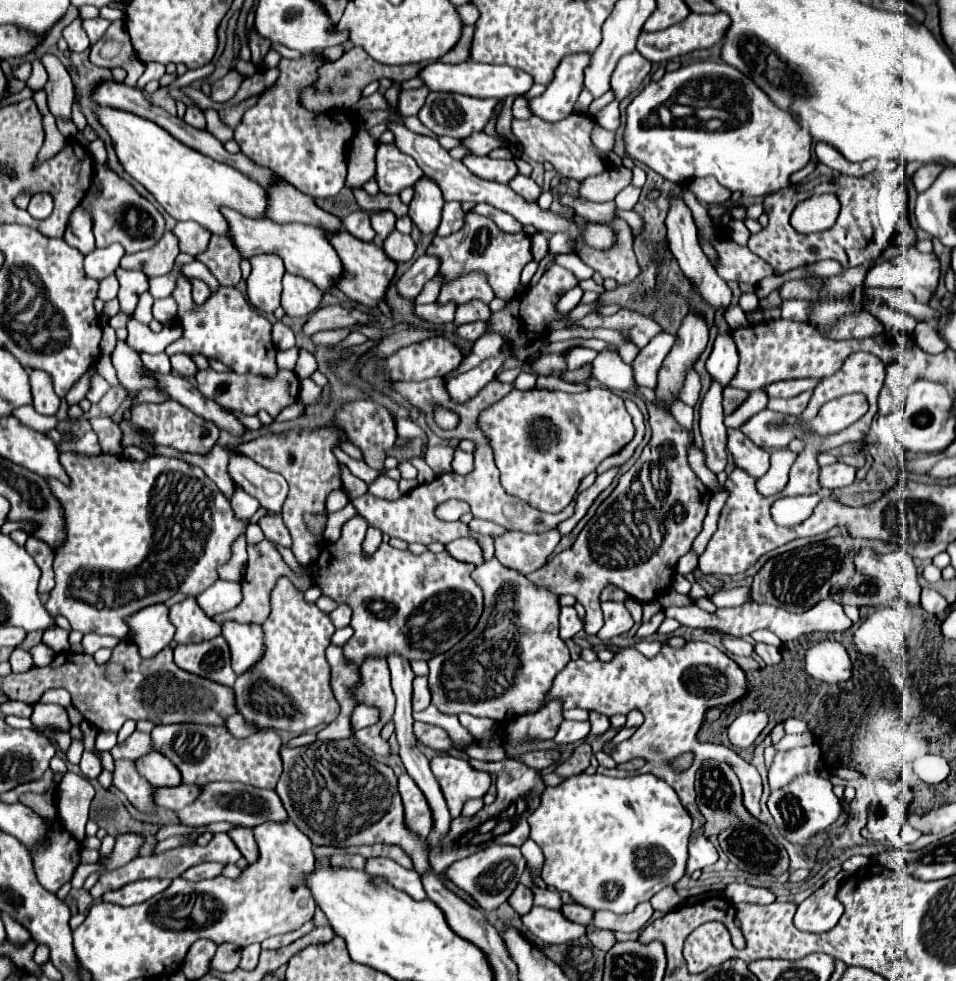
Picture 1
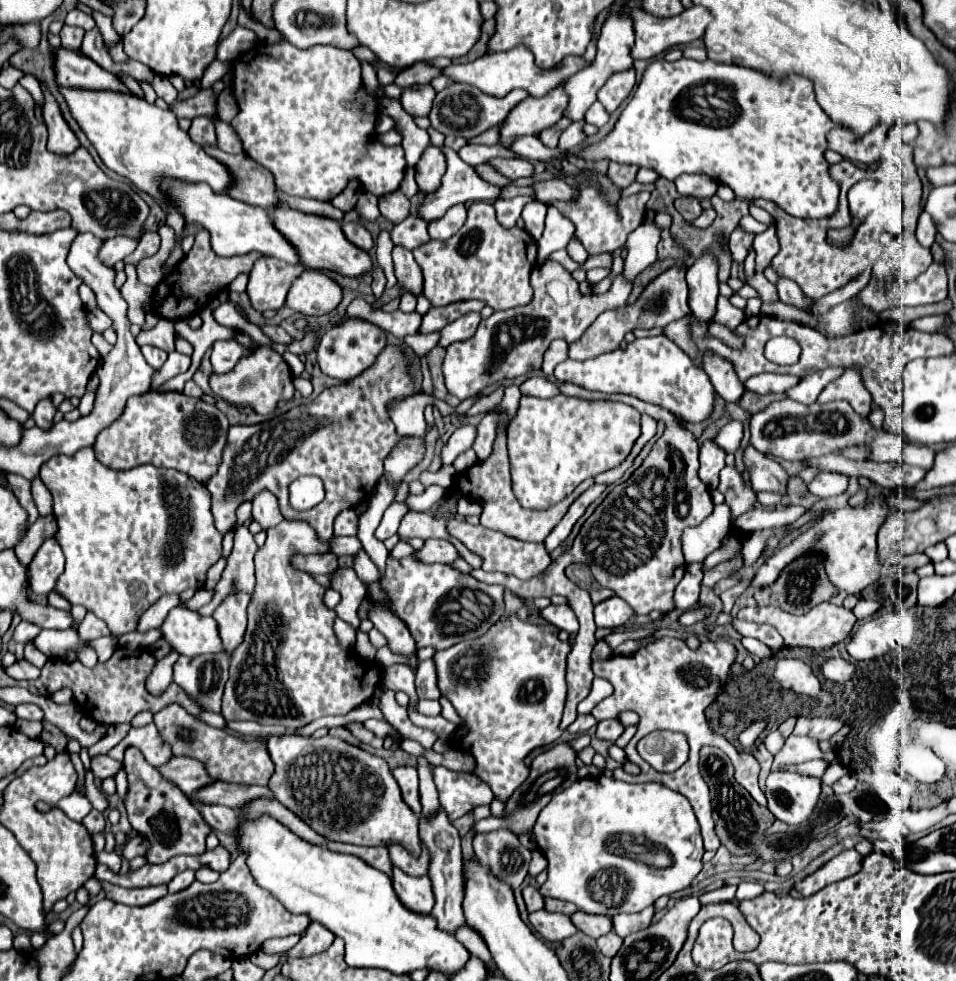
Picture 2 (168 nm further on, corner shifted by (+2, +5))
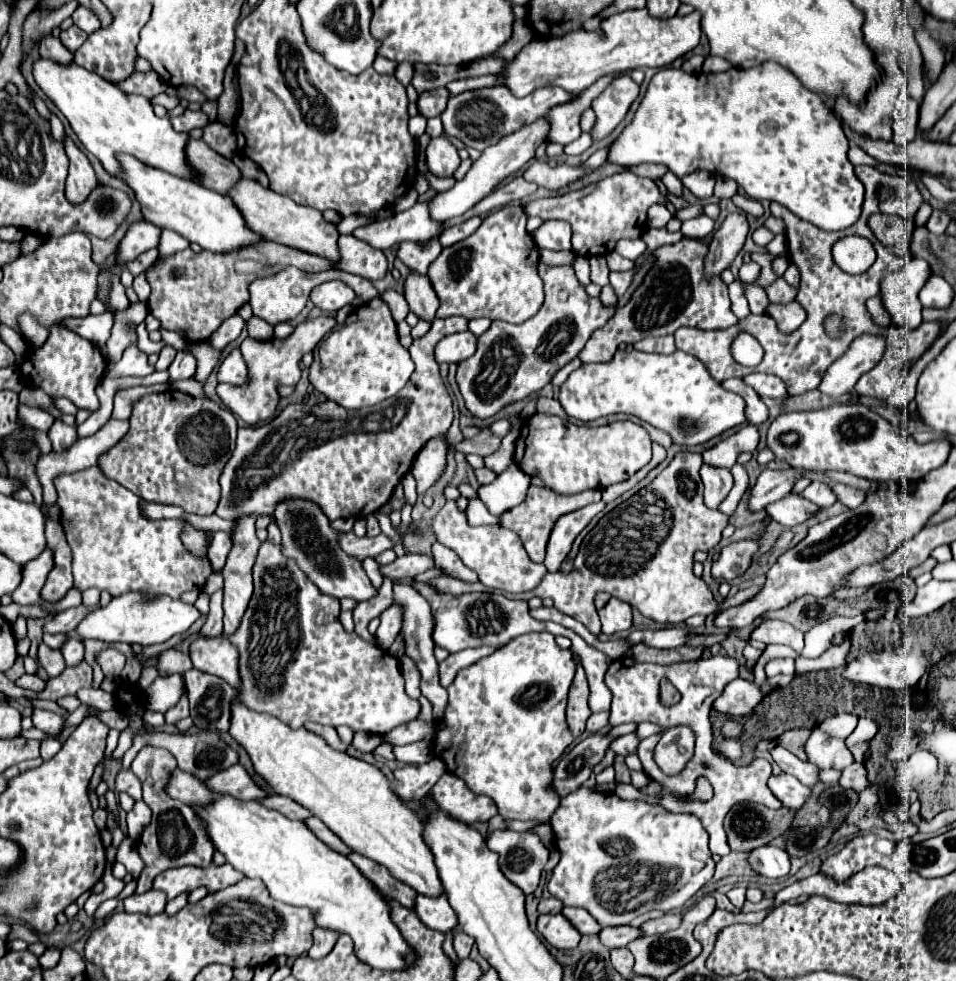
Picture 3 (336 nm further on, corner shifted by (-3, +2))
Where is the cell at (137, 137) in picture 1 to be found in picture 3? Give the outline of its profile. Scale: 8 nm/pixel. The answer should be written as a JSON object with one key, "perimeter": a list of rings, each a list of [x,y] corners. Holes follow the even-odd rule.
{"perimeter":[[[37,59],[33,63],[33,77],[43,93],[65,115],[83,147],[101,161],[107,173],[113,175],[119,171],[119,163],[115,159],[117,153],[131,153],[149,167],[169,171],[177,177],[195,179],[185,159],[187,135],[173,131],[167,117],[159,119],[153,113],[153,105],[145,97],[129,95],[117,85],[101,79],[97,73],[85,71],[75,63],[59,65],[51,59]]]}

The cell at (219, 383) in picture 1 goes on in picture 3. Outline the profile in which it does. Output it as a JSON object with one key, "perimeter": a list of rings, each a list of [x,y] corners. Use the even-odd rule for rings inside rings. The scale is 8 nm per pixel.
{"perimeter":[[[315,317],[315,319],[307,319],[303,323],[299,323],[293,333],[287,339],[269,339],[269,341],[257,341],[247,337],[241,343],[241,353],[243,359],[249,367],[249,383],[243,387],[235,387],[235,385],[227,385],[227,383],[219,383],[217,385],[217,393],[223,401],[223,405],[237,417],[241,417],[245,423],[255,425],[261,421],[267,421],[269,417],[273,417],[277,401],[279,401],[279,393],[277,387],[279,385],[295,385],[301,377],[301,359],[305,353],[311,353],[317,343],[325,337],[325,333],[329,333],[331,329],[335,329],[337,319],[335,317]]]}

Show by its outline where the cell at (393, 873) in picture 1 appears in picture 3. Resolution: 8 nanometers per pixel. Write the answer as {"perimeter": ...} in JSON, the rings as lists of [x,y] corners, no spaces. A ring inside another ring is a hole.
{"perimeter":[[[417,895],[417,905],[415,905],[417,917],[423,921],[425,927],[441,933],[449,933],[459,925],[457,913],[451,909],[449,901],[445,895],[441,897],[425,897]]]}

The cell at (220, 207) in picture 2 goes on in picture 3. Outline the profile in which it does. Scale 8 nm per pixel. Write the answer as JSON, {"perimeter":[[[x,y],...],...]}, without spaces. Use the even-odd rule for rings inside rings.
{"perimeter":[[[117,155],[117,161],[121,163],[121,171],[115,177],[133,189],[135,199],[141,205],[143,219],[155,223],[157,227],[173,229],[189,243],[197,243],[213,253],[229,253],[237,247],[247,247],[261,241],[261,237],[245,225],[245,219],[229,197],[209,191],[195,181],[169,175],[167,171],[155,167],[147,167],[145,163],[133,159],[133,155]]]}

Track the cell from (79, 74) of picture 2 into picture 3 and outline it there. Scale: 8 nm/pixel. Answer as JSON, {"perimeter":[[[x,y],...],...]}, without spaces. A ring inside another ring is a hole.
{"perimeter":[[[51,33],[49,35],[43,35],[37,41],[37,49],[39,49],[39,55],[43,59],[55,59],[57,63],[71,63],[73,61],[73,55]]]}

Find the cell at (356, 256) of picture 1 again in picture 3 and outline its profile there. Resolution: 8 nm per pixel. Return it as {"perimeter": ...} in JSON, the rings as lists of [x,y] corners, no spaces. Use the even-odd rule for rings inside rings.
{"perimeter":[[[245,177],[227,191],[227,197],[233,199],[233,205],[245,217],[245,225],[251,231],[255,231],[257,235],[261,235],[263,239],[275,241],[281,245],[289,245],[289,247],[295,247],[301,251],[309,251],[313,255],[323,255],[323,257],[331,259],[333,263],[339,261],[339,251],[337,251],[339,233],[337,233],[335,225],[327,223],[321,217],[321,211],[317,211],[313,207],[301,207],[301,205],[293,203],[293,199],[287,199],[285,195],[275,195],[271,189],[265,189],[257,181],[245,179]]]}

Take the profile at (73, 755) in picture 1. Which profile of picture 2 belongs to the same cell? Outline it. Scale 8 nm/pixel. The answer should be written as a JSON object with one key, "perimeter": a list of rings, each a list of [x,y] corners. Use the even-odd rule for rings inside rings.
{"perimeter":[[[87,770],[85,772],[85,787],[86,797],[90,800],[94,809],[103,812],[109,807],[107,796],[95,786],[92,772]]]}

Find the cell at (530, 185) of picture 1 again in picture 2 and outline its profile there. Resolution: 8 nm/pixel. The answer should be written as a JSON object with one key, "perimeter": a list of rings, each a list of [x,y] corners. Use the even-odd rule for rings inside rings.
{"perimeter":[[[532,200],[524,206],[522,218],[526,222],[526,230],[534,240],[540,240],[542,230],[544,230],[544,216],[546,216],[546,204],[540,200]]]}

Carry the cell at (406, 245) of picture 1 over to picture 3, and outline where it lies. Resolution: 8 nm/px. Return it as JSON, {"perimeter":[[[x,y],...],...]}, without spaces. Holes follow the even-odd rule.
{"perimeter":[[[411,273],[405,281],[405,299],[409,303],[409,309],[423,321],[433,323],[435,311],[439,307],[439,299],[429,285],[429,279],[419,273]]]}

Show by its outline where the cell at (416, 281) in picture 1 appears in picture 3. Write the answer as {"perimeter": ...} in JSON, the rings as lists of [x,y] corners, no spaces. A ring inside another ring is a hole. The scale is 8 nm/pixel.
{"perimeter":[[[379,296],[357,307],[343,325],[335,327],[329,335],[323,337],[323,341],[315,349],[315,359],[309,367],[309,383],[313,385],[315,391],[325,395],[329,401],[335,401],[345,409],[361,409],[361,407],[377,405],[397,395],[409,381],[411,373],[413,373],[413,361],[409,357],[409,351],[399,343],[397,325],[391,317],[388,305]],[[351,341],[373,341],[373,345],[353,345]]]}

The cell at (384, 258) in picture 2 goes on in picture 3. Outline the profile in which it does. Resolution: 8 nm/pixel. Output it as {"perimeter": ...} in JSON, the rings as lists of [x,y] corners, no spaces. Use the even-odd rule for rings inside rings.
{"perimeter":[[[385,291],[385,293],[381,295],[381,299],[389,305],[389,309],[391,309],[391,313],[393,313],[393,319],[395,319],[397,323],[407,317],[409,307],[407,307],[405,297],[403,297],[401,293],[397,293],[397,291]]]}

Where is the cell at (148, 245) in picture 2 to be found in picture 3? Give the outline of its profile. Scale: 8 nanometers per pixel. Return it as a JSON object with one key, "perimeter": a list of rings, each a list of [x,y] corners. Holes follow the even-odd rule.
{"perimeter":[[[149,249],[149,251],[145,251],[145,253],[137,255],[137,259],[129,261],[125,267],[129,269],[129,273],[131,273],[133,277],[137,277],[137,275],[145,273],[145,271],[153,265],[153,261],[155,261],[157,257],[159,257],[159,251],[157,251],[157,249]]]}

